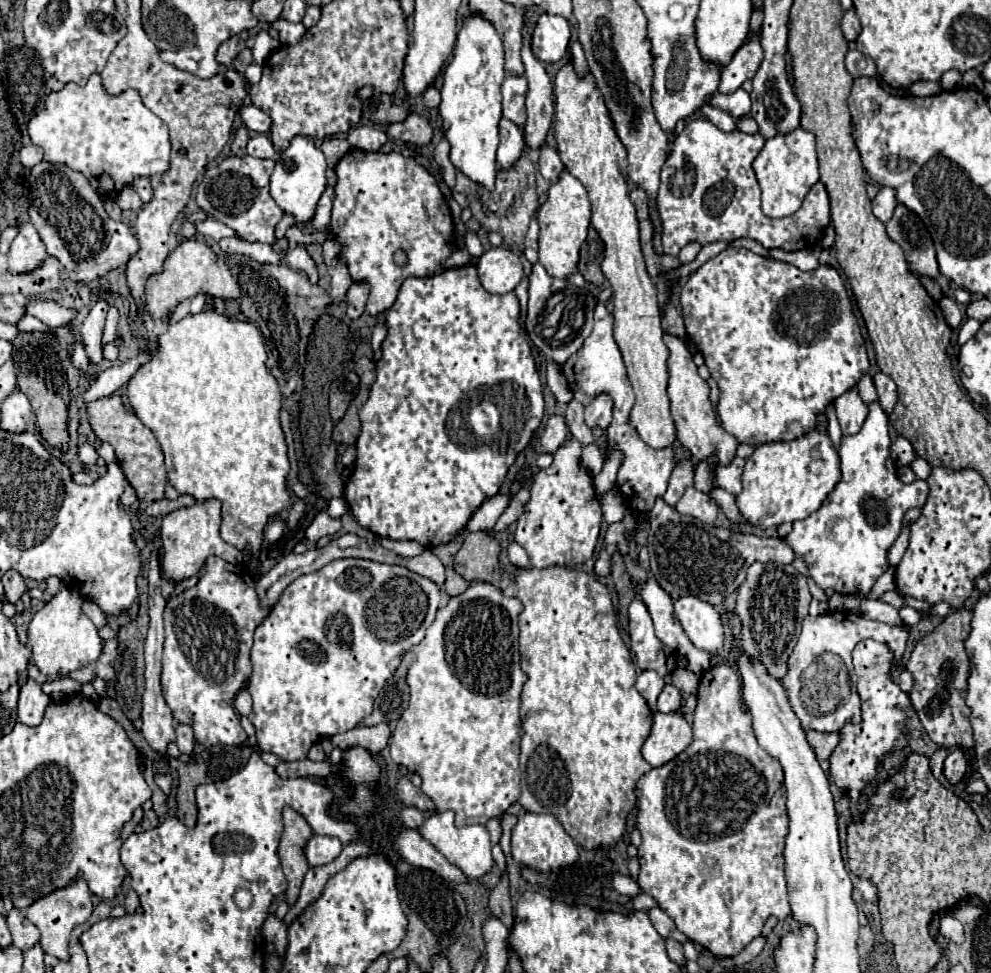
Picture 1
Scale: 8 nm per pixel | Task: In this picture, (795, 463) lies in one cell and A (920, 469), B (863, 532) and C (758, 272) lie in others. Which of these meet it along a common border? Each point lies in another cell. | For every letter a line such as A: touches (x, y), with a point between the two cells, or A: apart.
A: apart
B: touches (827, 493)
C: touches (794, 438)

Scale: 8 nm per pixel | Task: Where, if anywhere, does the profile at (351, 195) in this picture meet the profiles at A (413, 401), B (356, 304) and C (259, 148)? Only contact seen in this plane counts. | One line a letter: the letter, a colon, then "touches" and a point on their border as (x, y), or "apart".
A: touches (403, 283)
B: touches (369, 291)
C: apart

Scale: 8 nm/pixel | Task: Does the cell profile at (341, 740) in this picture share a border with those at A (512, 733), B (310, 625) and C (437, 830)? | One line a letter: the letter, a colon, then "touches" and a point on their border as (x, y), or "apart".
A: touches (390, 736)
B: touches (346, 731)
C: apart

